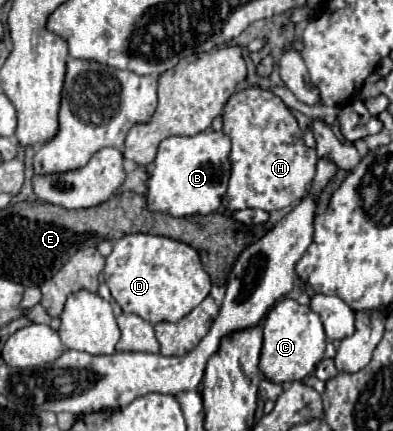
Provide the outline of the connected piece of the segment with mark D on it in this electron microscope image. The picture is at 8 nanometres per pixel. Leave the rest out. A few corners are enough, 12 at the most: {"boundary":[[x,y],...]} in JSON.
{"boundary":[[124,235],[104,281],[126,313],[180,321],[210,293],[198,253]]}

